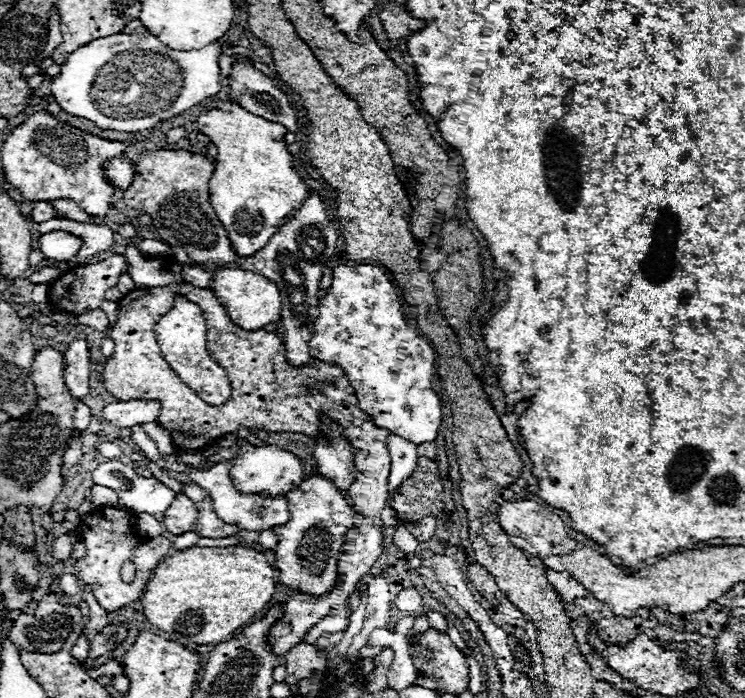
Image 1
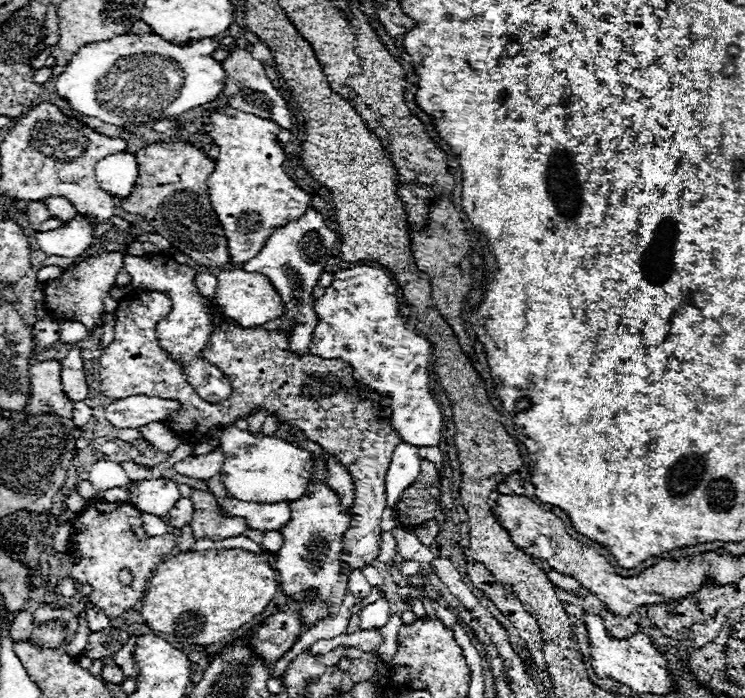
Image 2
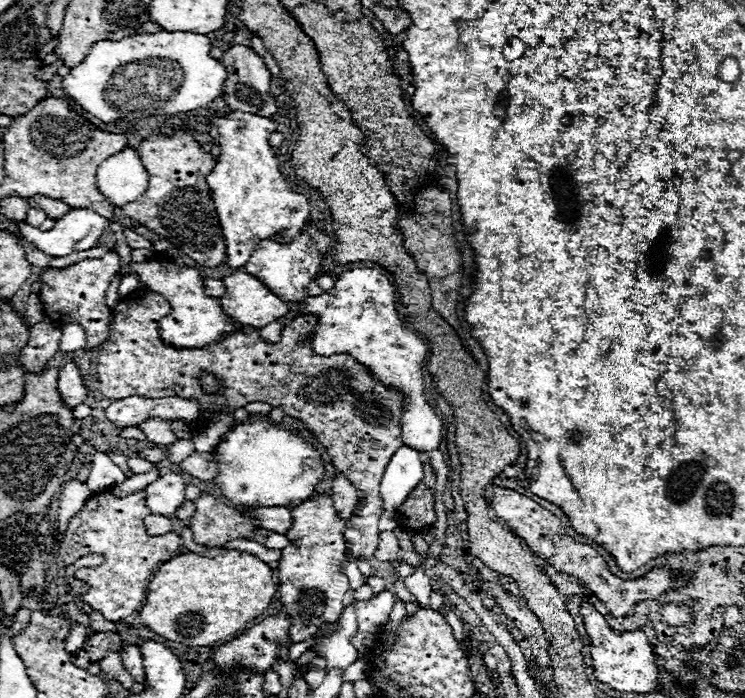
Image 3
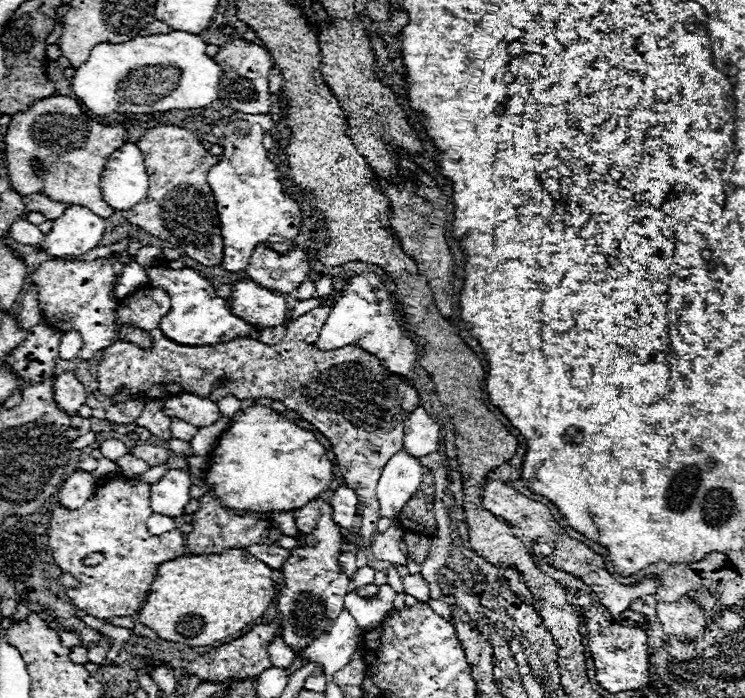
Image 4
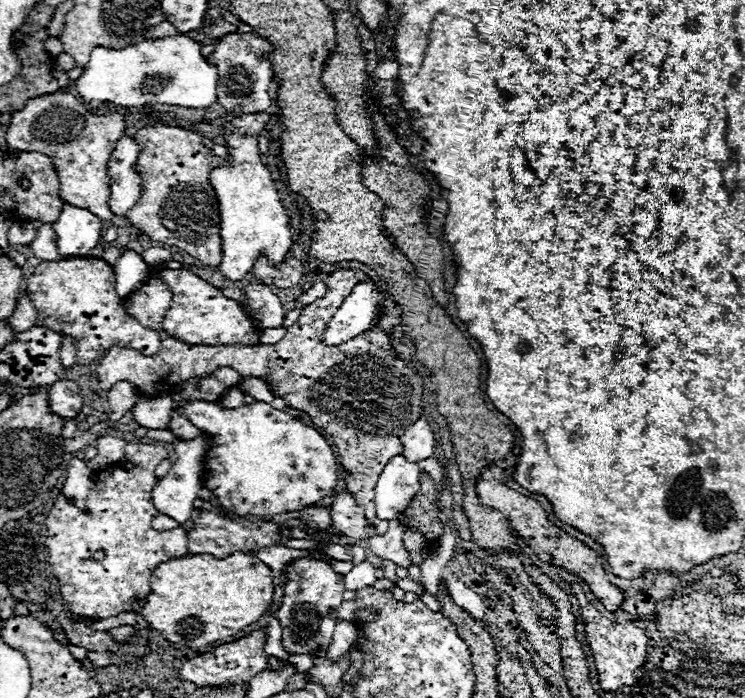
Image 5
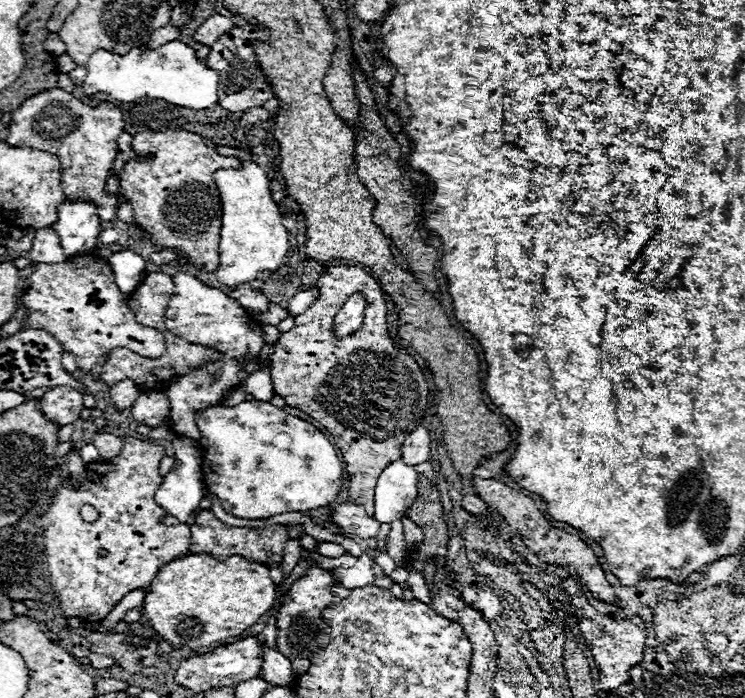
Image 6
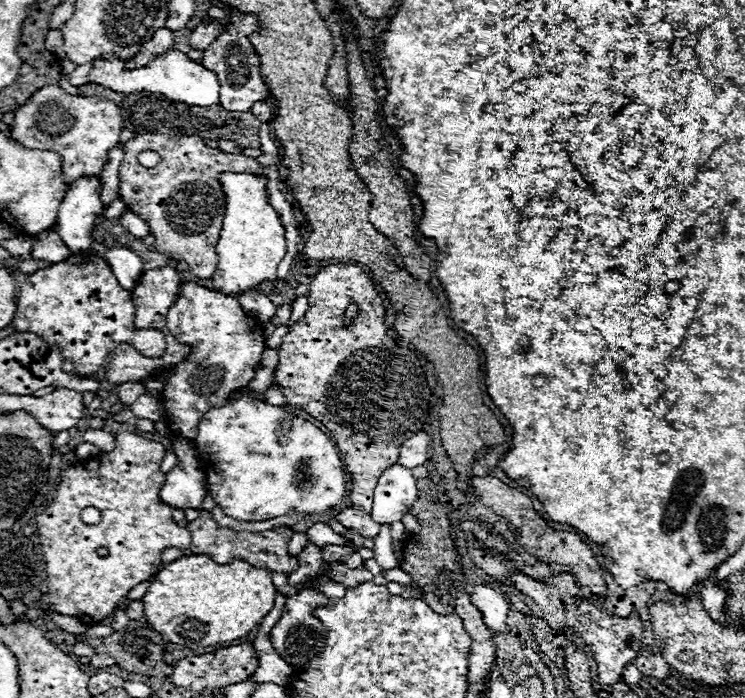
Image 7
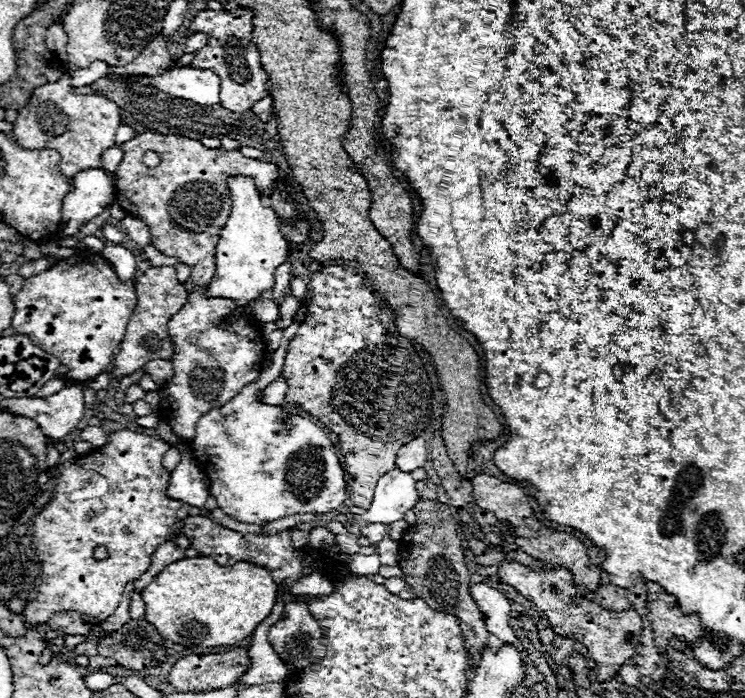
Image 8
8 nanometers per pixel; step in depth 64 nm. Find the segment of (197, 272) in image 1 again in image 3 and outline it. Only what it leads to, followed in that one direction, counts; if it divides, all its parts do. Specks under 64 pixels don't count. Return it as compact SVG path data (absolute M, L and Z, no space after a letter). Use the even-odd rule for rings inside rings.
M204 278L204 290L206 290L206 294L212 296L212 298L220 298L220 296L224 294L224 286L222 286L222 282L216 280L216 278Z

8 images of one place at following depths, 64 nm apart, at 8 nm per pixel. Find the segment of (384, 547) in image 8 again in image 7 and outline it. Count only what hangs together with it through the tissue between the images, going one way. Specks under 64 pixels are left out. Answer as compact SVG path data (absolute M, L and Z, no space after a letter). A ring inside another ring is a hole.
M382 526L380 534L374 538L374 560L380 564L382 570L392 570L398 566L398 560L392 552L392 544L390 544L390 528Z

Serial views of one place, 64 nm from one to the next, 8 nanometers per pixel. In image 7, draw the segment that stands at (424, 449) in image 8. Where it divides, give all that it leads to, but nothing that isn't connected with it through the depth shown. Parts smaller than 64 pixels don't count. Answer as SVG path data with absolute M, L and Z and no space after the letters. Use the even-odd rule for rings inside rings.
M418 432L412 438L408 438L402 448L400 448L400 458L398 462L406 468L416 468L420 464L426 464L428 460L428 444L430 438L426 432Z

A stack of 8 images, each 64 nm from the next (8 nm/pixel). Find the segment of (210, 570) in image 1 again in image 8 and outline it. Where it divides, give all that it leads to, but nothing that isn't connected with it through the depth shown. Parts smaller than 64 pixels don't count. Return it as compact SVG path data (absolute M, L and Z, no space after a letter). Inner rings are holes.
M196 556L184 558L174 564L168 564L142 592L146 606L144 618L168 640L200 652L200 648L232 646L254 632L254 628L272 612L276 602L278 586L266 568L254 566L250 562L236 562L234 566L218 566L212 558Z

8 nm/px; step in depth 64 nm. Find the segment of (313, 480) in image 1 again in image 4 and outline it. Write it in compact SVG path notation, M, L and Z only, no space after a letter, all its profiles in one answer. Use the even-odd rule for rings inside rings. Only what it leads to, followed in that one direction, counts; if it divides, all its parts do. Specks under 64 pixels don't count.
M322 498L310 500L308 504L294 510L292 514L294 514L296 528L298 528L298 534L294 538L300 544L296 548L290 548L290 556L286 558L286 562L280 568L282 588L278 592L278 610L280 610L282 626L284 626L284 642L290 648L306 648L306 646L312 644L314 638L328 632L334 626L336 618L344 610L344 596L348 592L348 576L342 572L340 562L338 562L338 556L344 552L342 550L344 530L332 520L332 506L328 502L324 502Z

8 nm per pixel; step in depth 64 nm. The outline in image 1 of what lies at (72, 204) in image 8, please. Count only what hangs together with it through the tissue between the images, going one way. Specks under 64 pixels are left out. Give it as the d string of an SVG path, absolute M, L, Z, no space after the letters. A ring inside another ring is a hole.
M50 232L40 236L40 252L48 260L50 268L58 270L58 276L64 276L72 270L72 264L66 264L80 250L80 240L68 232Z

